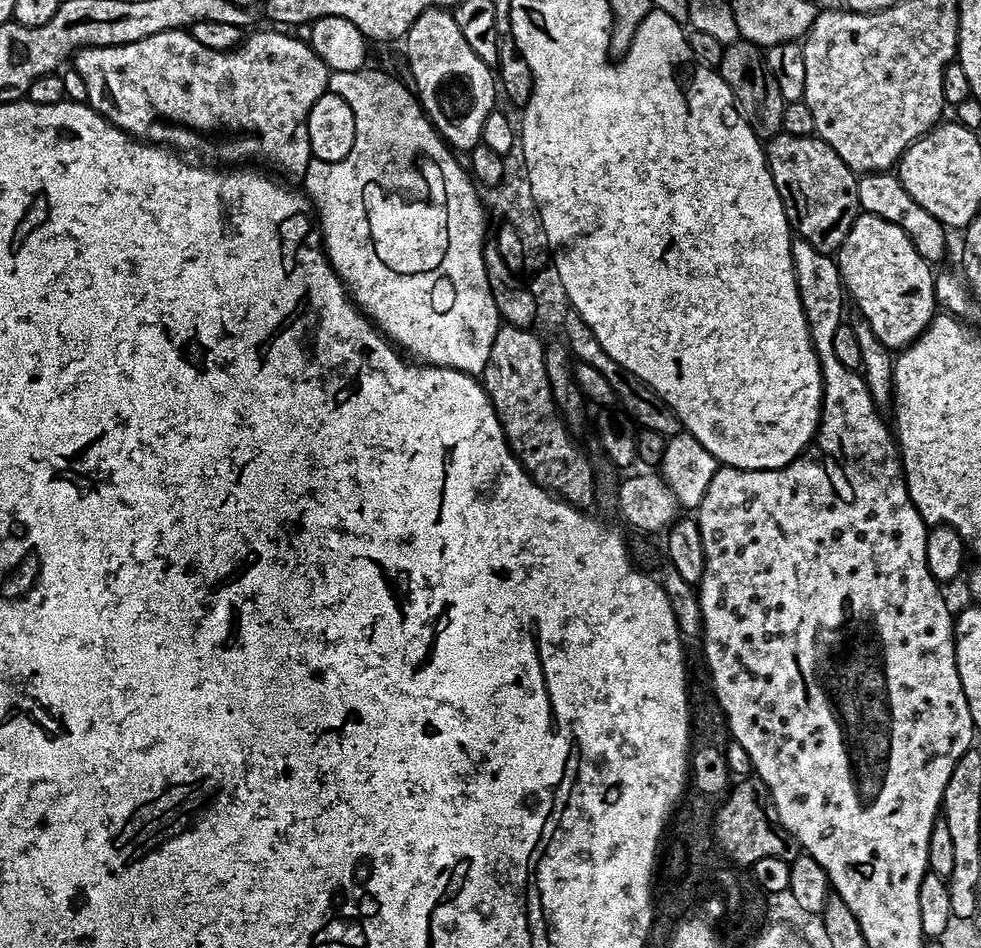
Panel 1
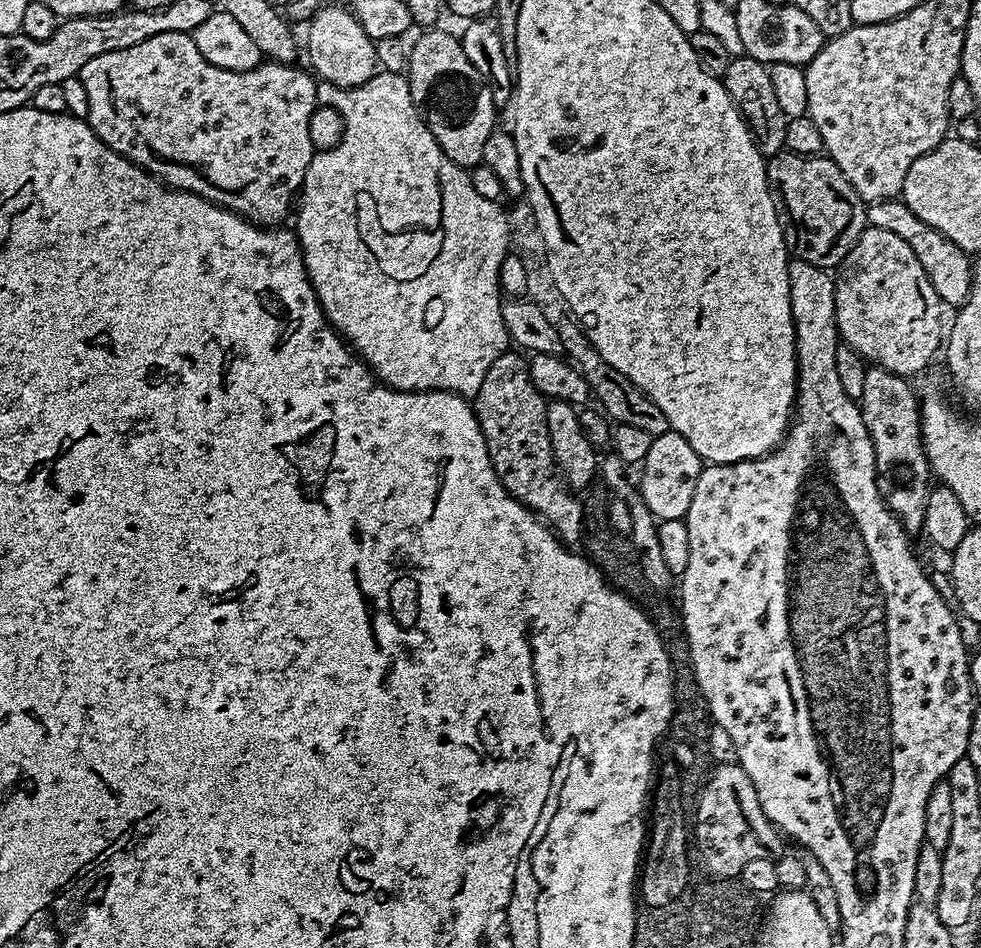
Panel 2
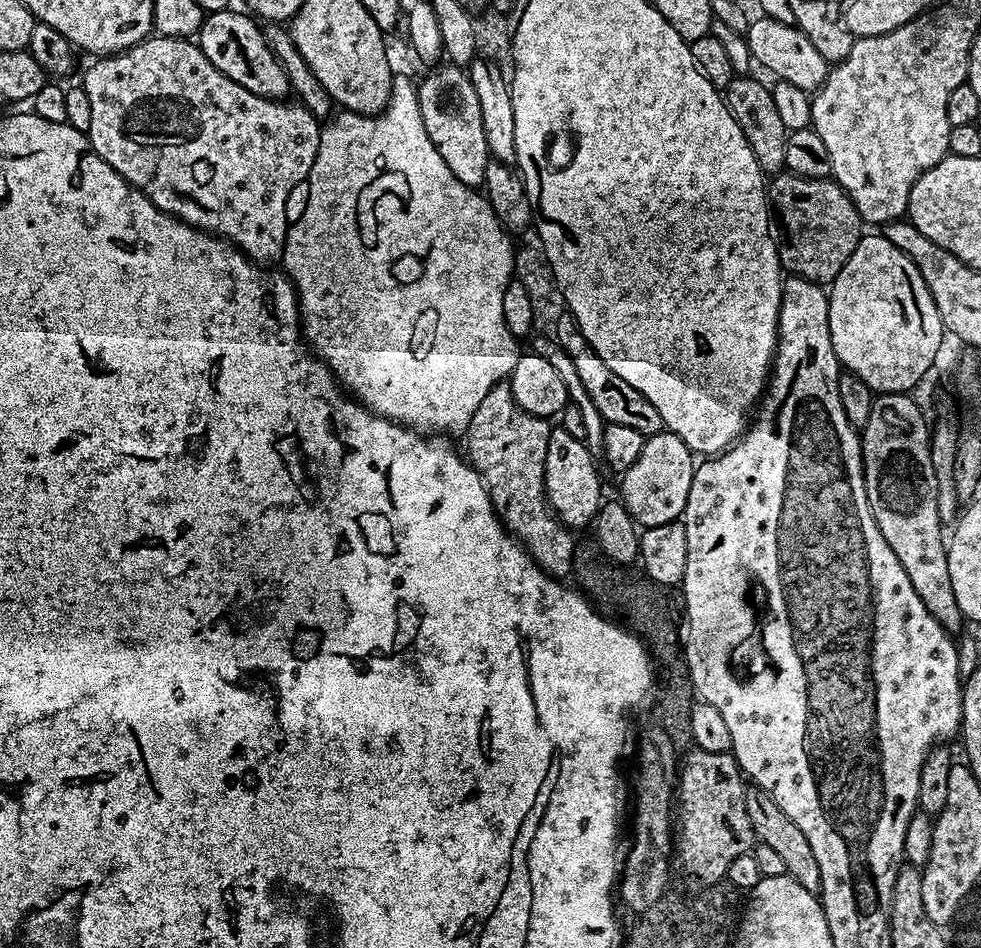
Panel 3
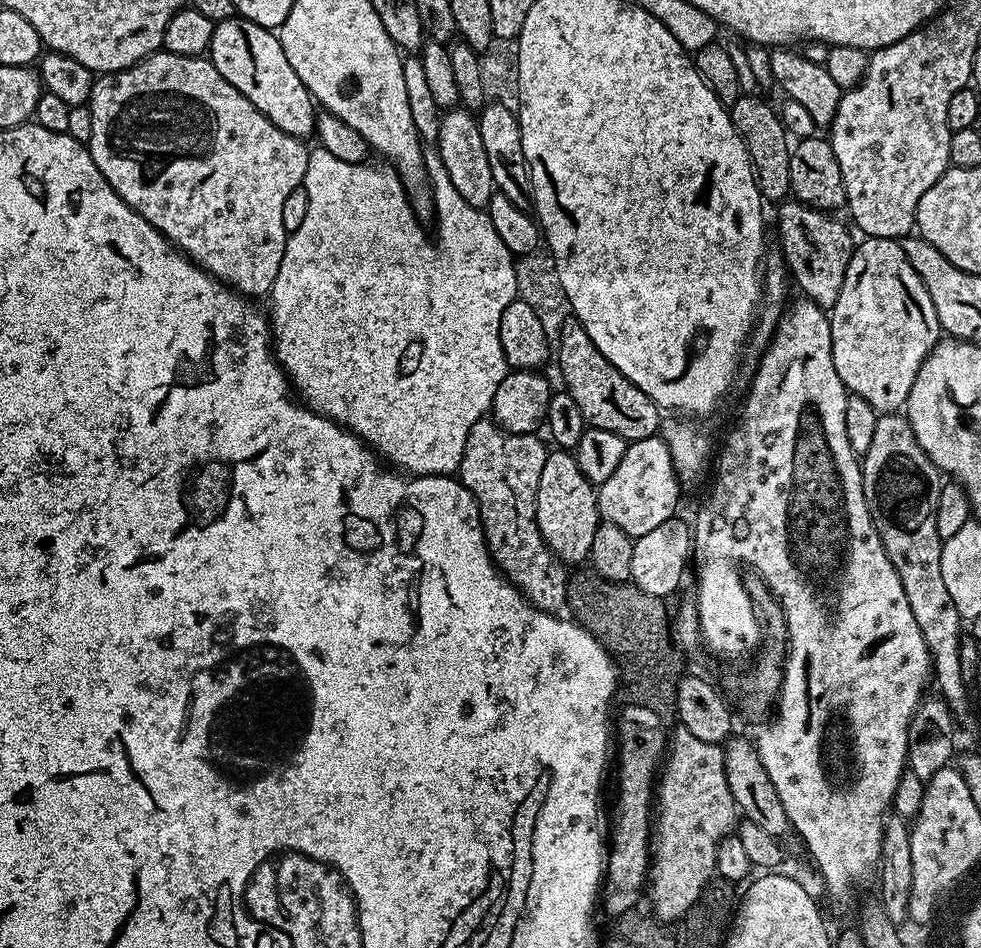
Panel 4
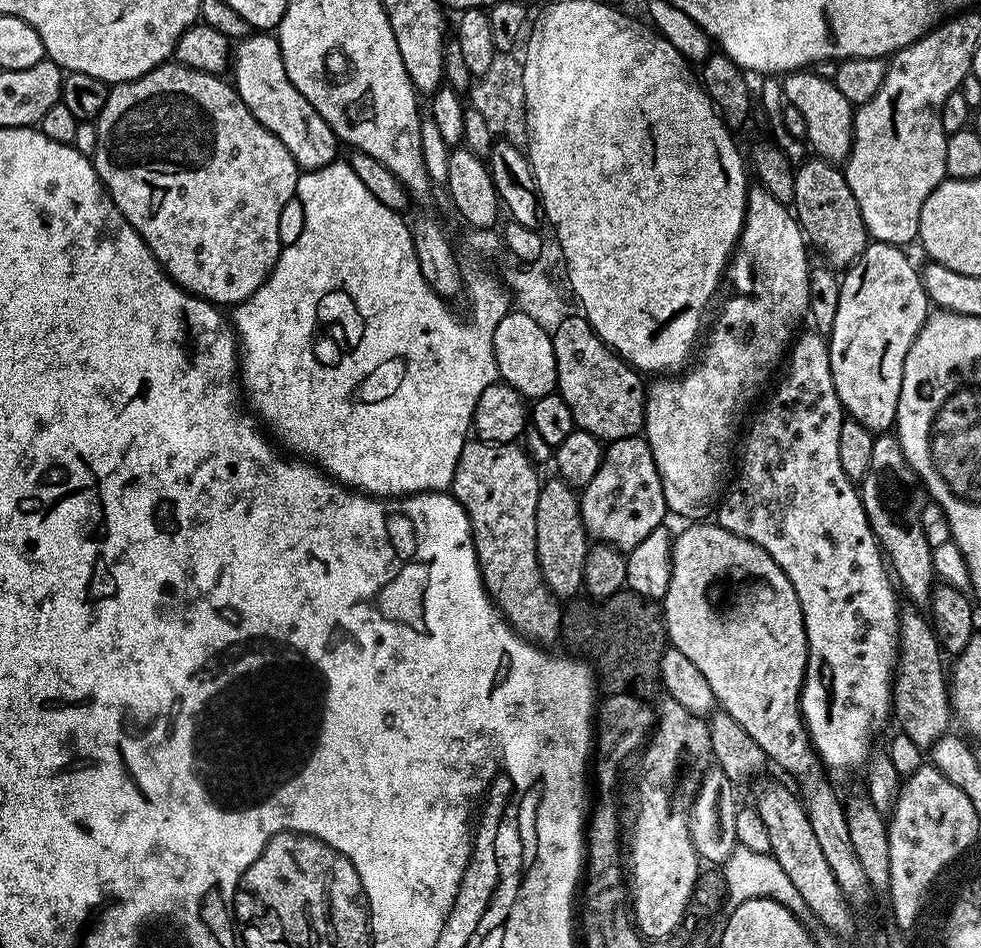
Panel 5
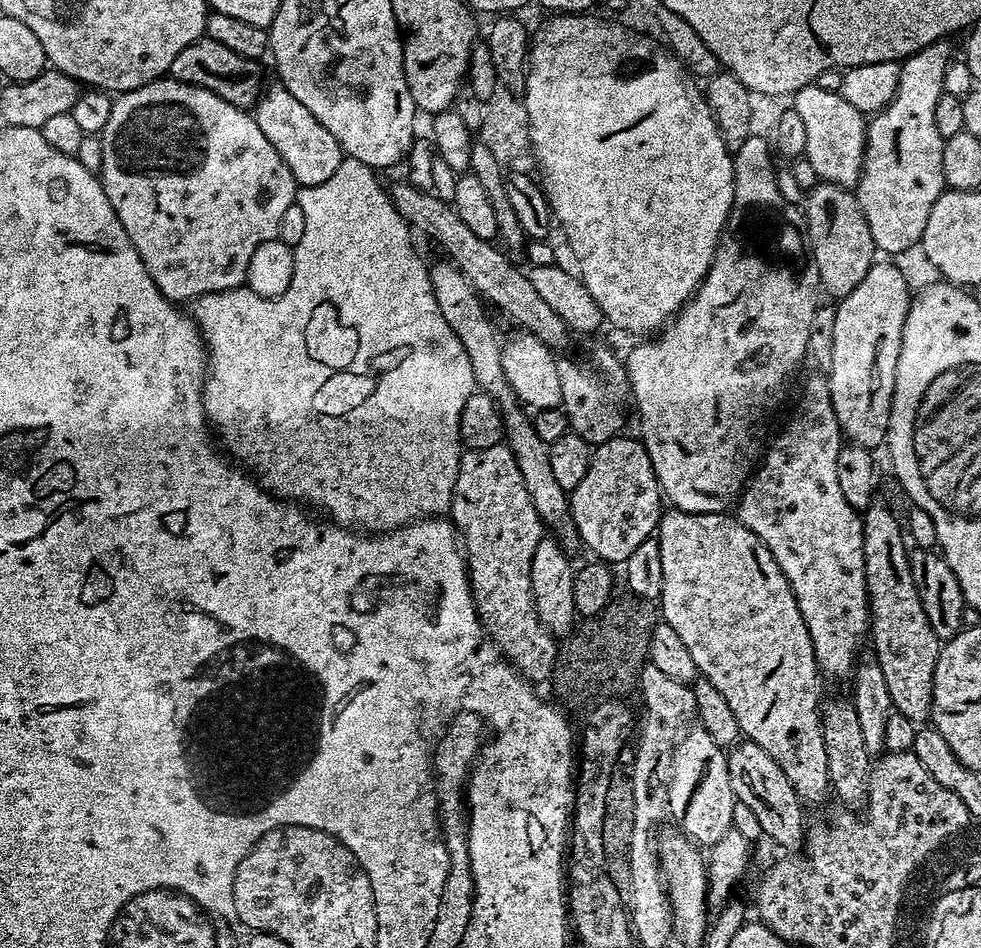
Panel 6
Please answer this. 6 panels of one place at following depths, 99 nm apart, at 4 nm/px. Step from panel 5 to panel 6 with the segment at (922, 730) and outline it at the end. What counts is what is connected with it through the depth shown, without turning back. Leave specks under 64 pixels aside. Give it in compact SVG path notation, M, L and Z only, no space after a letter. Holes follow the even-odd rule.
M880 498L863 509L862 554L866 566L866 586L870 609L870 644L876 647L874 657L886 678L892 707L907 720L924 722L932 714L934 666L942 641L935 636L919 602L909 560L910 548L902 522L892 516L892 508Z

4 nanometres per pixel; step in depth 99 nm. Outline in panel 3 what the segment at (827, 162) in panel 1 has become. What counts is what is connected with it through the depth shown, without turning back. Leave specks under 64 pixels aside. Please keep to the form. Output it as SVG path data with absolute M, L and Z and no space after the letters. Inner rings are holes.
M791 174L773 175L766 191L781 269L821 286L831 285L862 235L862 221L852 199L831 178L811 180Z

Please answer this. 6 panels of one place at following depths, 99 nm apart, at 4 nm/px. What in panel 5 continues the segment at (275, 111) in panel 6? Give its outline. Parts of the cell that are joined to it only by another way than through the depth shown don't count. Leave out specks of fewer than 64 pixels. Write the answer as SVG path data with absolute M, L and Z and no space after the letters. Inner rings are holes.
M249 34L239 41L230 52L231 72L231 83L242 102L246 102L250 114L254 114L254 118L258 118L258 122L266 126L266 130L270 130L270 134L274 134L274 138L286 146L286 150L290 150L297 168L313 172L337 159L336 136L322 114L318 114L318 110L314 110L314 106L310 106L310 102L298 94L294 82L290 82L282 62L280 41L275 35Z

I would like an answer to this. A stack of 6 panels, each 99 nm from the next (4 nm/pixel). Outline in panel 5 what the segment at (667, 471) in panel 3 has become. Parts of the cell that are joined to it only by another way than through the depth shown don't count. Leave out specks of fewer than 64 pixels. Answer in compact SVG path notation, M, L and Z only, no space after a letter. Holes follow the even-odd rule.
M643 435L613 440L604 449L602 466L581 491L580 513L584 528L598 542L613 544L621 550L631 550L650 534L650 530L665 523L668 503L662 494L662 482L654 454Z

